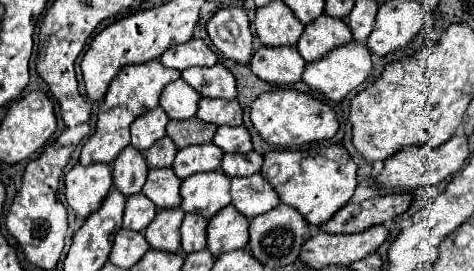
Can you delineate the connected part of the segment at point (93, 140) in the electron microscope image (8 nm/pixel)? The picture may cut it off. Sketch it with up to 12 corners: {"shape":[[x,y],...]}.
{"shape":[[158,59],[112,79],[80,163],[112,163],[132,121],[180,79]]}

